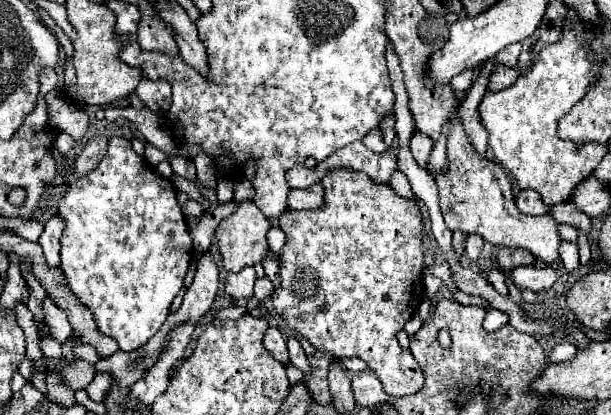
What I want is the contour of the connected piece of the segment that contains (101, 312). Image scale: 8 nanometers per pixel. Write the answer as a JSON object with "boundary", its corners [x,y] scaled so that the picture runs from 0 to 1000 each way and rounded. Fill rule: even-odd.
{"boundary":[[[203,328],[180,333],[177,376],[170,376],[160,405],[144,414],[144,424],[121,424],[121,376],[108,381],[101,448],[108,458],[92,487],[88,516],[105,530],[98,617],[111,694],[151,752],[170,810],[187,814],[203,848],[226,843],[272,776],[278,733],[298,694],[314,627],[314,573],[288,487],[288,458],[278,434],[249,414],[245,395],[219,366],[213,337]]]}

